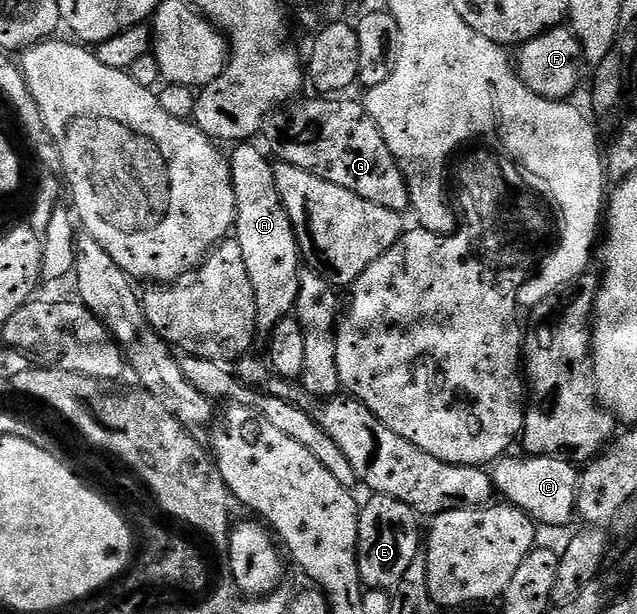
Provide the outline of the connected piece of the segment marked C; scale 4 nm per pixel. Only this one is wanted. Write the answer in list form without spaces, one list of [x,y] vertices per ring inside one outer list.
[[[525,455],[521,459],[502,457],[492,464],[494,488],[506,495],[512,506],[525,512],[538,524],[565,527],[577,515],[577,481],[579,471],[570,460],[555,455]]]

